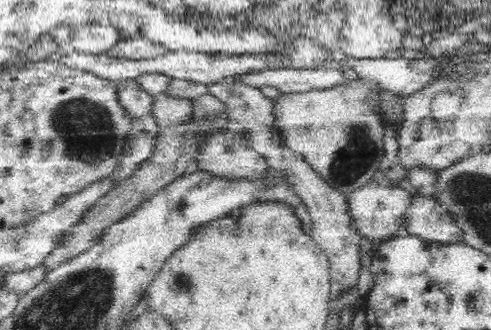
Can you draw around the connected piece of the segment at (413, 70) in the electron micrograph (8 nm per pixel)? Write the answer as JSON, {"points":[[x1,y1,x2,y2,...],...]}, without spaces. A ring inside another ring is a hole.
{"points":[[339,57,335,67,342,71,342,67,352,68,359,78,379,83,387,94,397,94,406,97,419,91,427,83,431,83,437,74,437,67,448,60,424,58,407,60,407,58,367,58,357,59]]}

